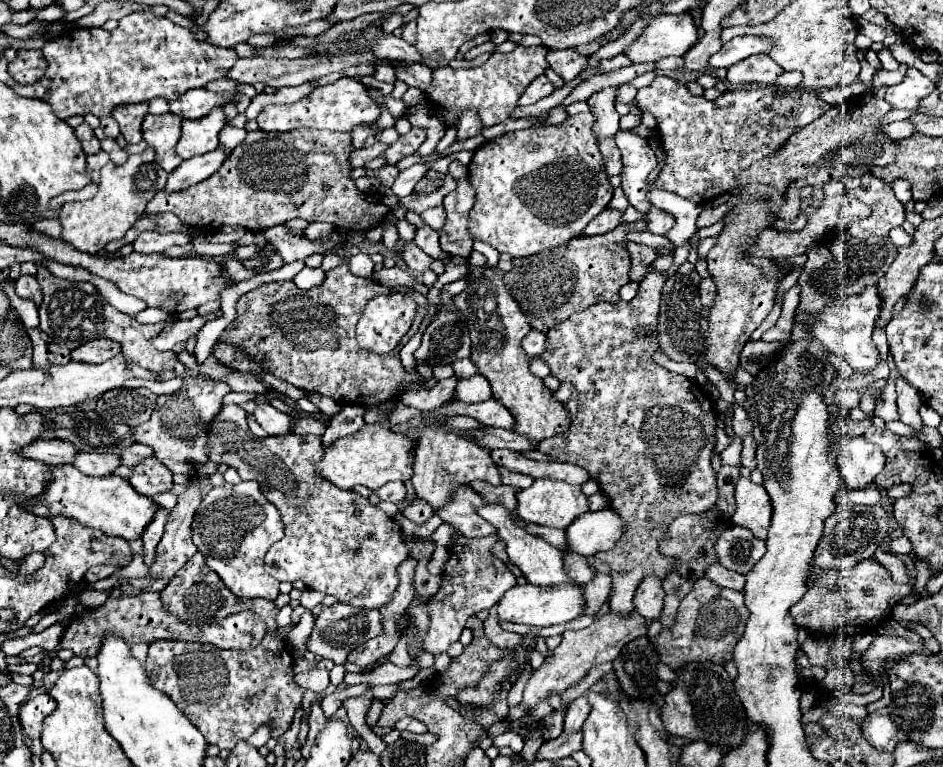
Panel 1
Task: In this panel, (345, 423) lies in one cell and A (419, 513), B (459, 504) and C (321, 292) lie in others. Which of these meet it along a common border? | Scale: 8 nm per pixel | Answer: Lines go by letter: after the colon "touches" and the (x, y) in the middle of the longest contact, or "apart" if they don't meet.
A: apart
B: apart
C: touches (355, 405)

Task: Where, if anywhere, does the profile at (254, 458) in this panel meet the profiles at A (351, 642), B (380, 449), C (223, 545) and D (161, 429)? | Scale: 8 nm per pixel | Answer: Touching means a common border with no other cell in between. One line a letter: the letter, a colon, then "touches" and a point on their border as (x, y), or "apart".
A: touches (358, 605)
B: touches (327, 478)
C: touches (280, 518)
D: touches (206, 438)

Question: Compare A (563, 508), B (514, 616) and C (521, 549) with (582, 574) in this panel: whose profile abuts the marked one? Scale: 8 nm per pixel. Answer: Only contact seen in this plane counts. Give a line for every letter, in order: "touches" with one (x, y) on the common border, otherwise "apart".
A: apart
B: touches (578, 583)
C: touches (563, 566)

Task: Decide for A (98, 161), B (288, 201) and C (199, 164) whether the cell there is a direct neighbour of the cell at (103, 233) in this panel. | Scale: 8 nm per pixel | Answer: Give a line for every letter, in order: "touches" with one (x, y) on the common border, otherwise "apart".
A: touches (100, 171)
B: touches (150, 200)
C: touches (165, 182)

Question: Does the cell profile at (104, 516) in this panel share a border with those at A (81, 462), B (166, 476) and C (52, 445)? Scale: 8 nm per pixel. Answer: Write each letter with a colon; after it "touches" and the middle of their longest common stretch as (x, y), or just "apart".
A: touches (89, 474)
B: touches (138, 491)
C: touches (61, 465)

